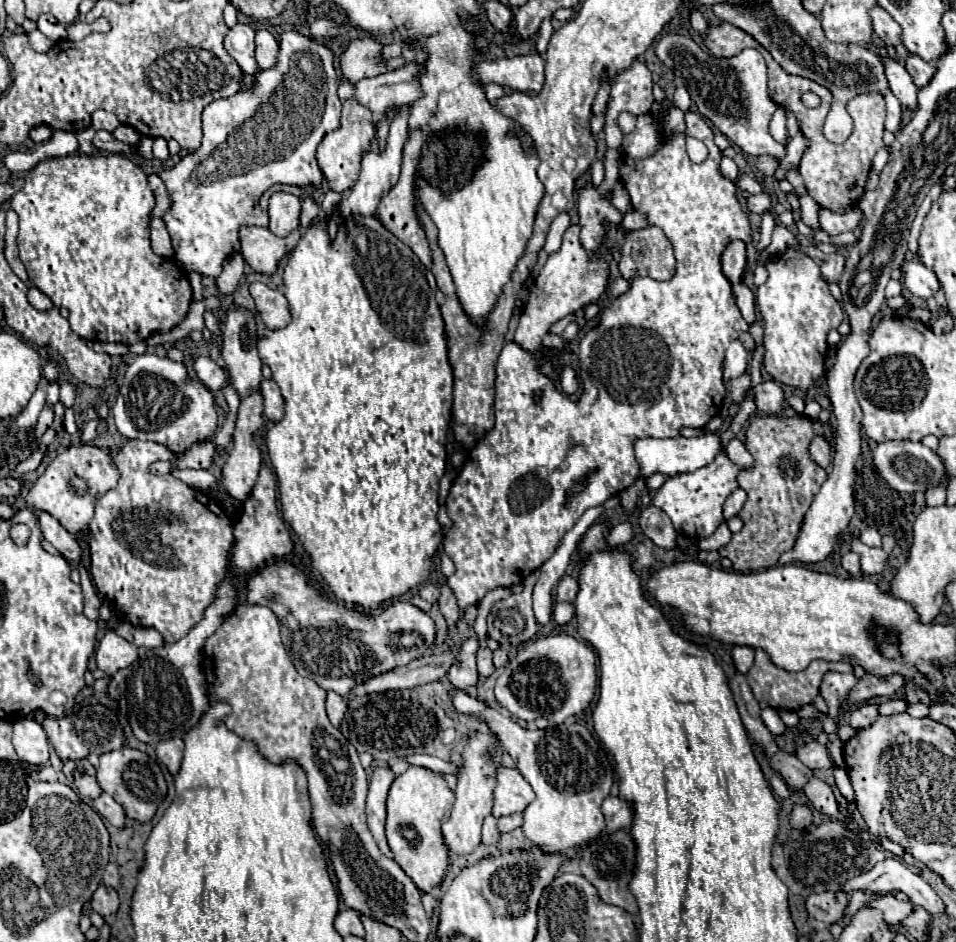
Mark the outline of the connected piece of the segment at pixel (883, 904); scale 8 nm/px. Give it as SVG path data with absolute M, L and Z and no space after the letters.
M882 895L878 899L868 901L866 905L882 911L882 915L884 915L888 925L898 925L912 911L912 903L910 901L898 901L894 895Z

